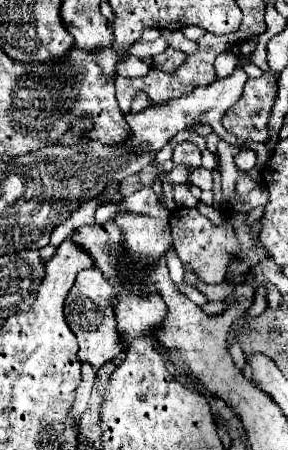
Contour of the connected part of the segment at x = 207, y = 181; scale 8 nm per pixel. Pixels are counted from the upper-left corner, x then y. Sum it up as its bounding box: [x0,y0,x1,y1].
[189,167,213,191]

